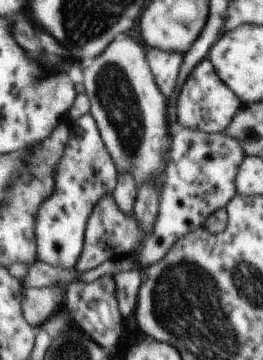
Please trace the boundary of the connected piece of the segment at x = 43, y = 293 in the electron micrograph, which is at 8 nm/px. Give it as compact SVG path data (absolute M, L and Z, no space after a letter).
M51 286L51 288L27 288L23 287L21 296L21 308L25 320L33 327L39 328L45 324L49 317L63 307L63 286Z

